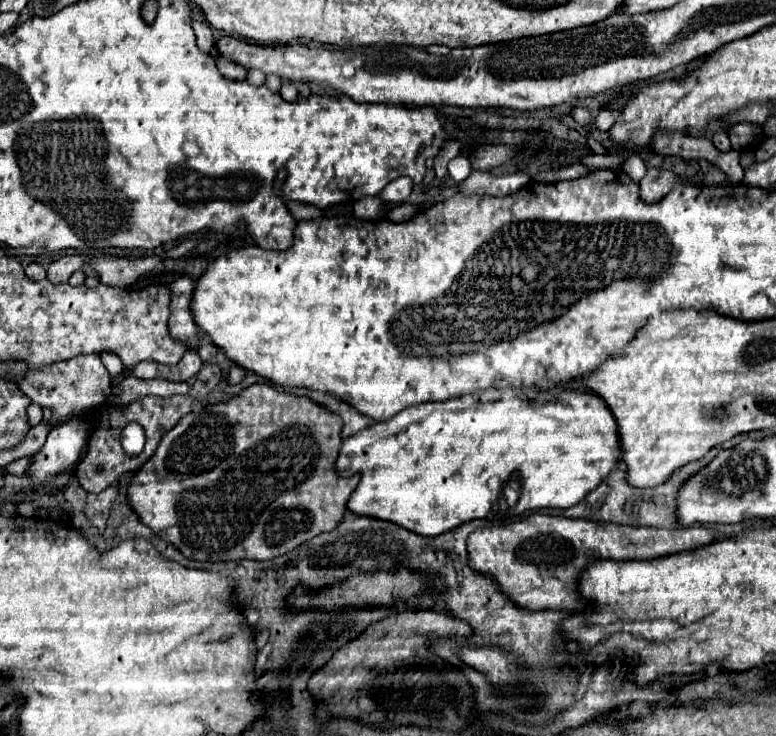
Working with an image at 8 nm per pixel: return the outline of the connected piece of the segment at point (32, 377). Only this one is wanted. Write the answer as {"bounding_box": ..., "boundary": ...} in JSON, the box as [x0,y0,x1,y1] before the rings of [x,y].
{"bounding_box":[17,354,111,424],"boundary":[[[85,354],[85,356],[75,356],[71,360],[55,362],[55,364],[45,364],[43,368],[31,368],[21,380],[17,380],[17,386],[23,388],[23,392],[37,404],[41,406],[51,406],[53,424],[63,424],[75,412],[85,412],[87,408],[93,408],[95,404],[101,404],[103,400],[109,400],[111,396],[111,378],[107,368],[103,366],[99,354]]]}

